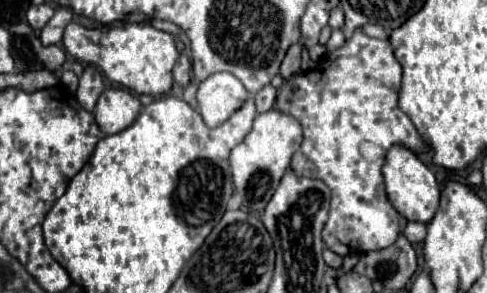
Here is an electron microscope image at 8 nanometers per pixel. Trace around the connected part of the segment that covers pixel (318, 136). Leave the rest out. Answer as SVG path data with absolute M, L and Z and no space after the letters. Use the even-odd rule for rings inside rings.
M357 28L353 36L343 42L341 48L329 52L329 56L323 62L319 62L313 70L301 72L285 80L277 94L277 108L283 110L285 114L295 116L303 126L303 142L291 160L291 170L301 176L321 178L331 188L333 194L331 210L329 210L329 220L323 228L323 240L325 246L339 256L383 250L391 246L401 232L399 228L401 216L387 200L381 168L385 164L389 148L395 144L411 148L411 152L415 154L429 152L429 144L421 138L411 118L403 110L399 110L397 106L399 86L401 86L401 66L393 56L389 40L371 38L363 32L363 28ZM361 148L377 148L377 158L371 158L367 154L365 160L363 154L359 152Z

